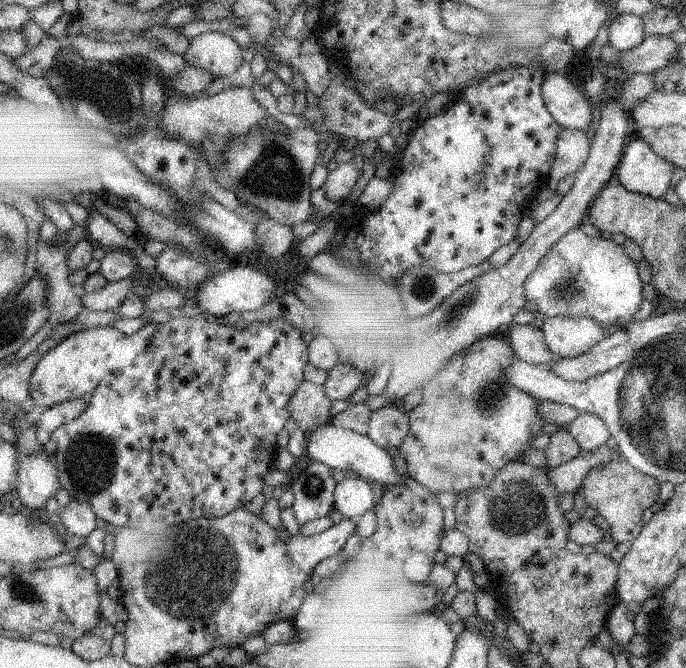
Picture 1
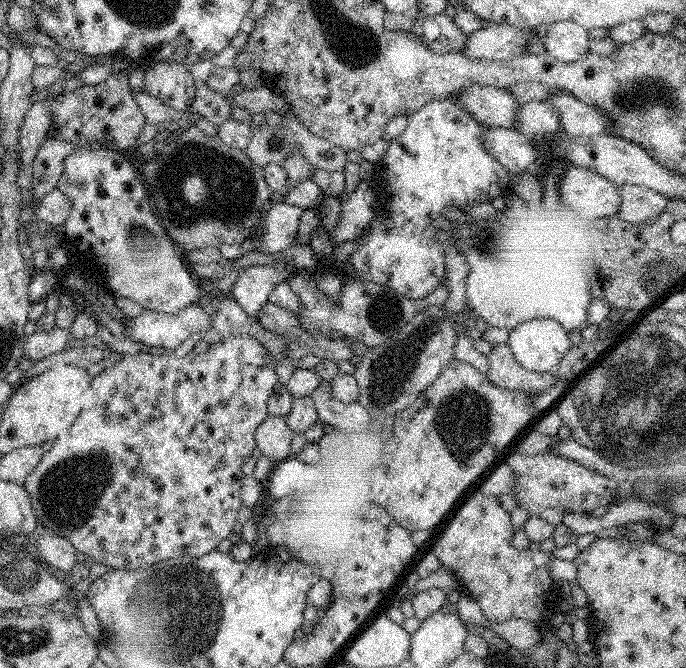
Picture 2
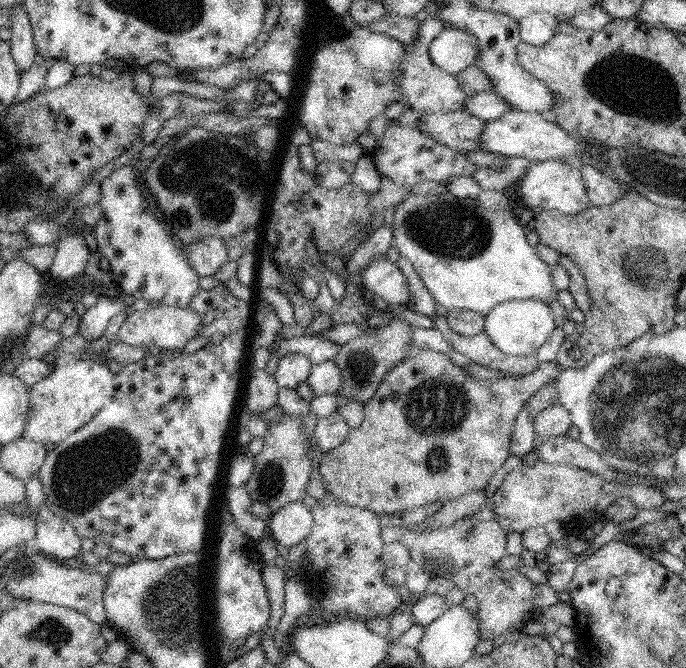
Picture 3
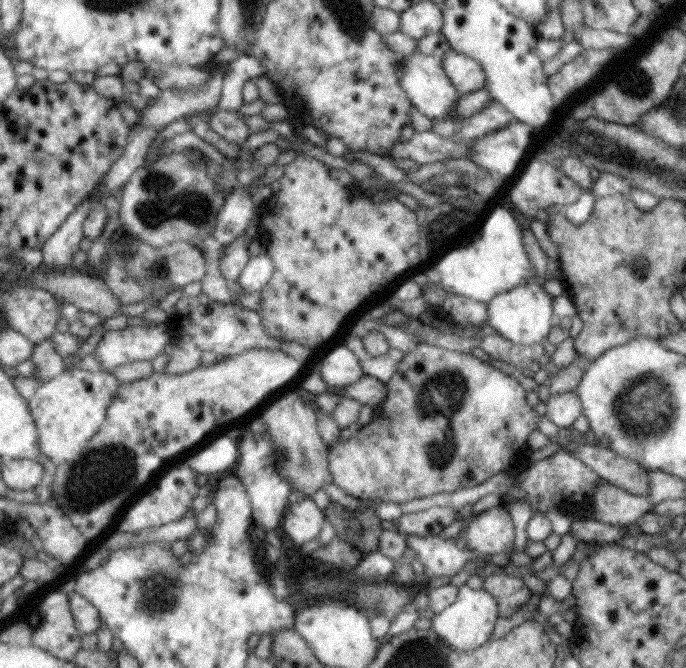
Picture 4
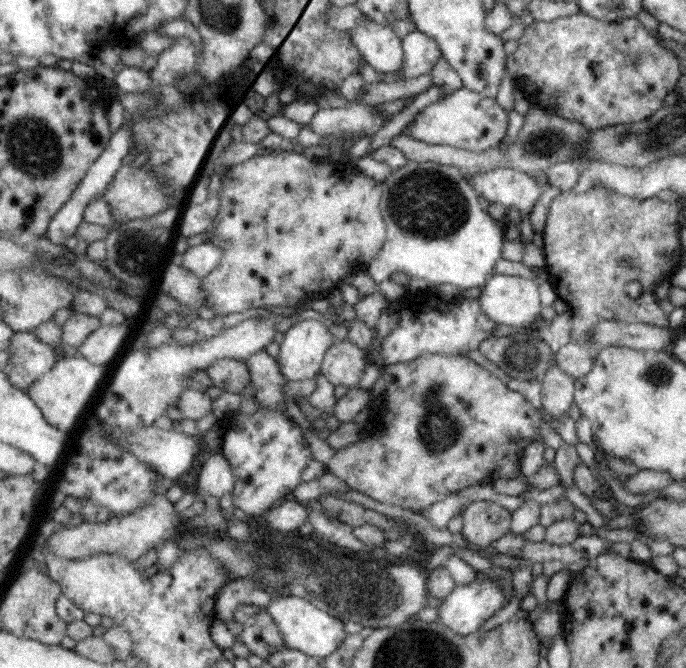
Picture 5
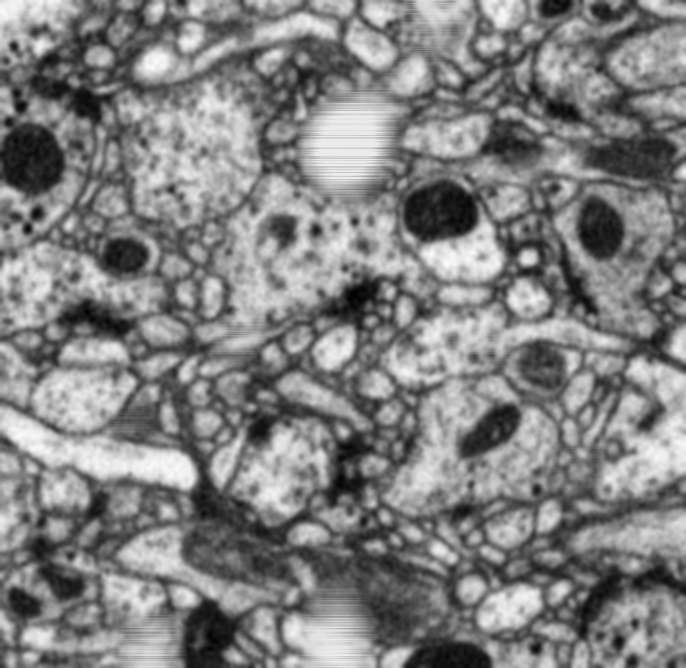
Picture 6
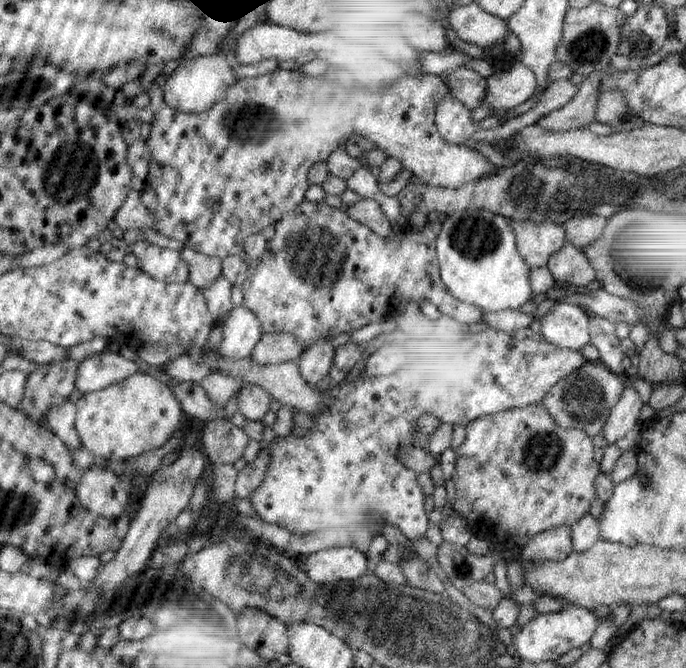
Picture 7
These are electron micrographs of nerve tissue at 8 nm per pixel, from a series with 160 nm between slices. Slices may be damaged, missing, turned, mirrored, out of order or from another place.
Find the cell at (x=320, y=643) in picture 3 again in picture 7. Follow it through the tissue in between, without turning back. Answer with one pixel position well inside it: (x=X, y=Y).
(x=313, y=647)

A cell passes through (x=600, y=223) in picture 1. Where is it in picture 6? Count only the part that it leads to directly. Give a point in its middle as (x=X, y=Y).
(x=611, y=237)

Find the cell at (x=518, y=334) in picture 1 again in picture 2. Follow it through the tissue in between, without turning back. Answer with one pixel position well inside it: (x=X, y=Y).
(x=502, y=369)

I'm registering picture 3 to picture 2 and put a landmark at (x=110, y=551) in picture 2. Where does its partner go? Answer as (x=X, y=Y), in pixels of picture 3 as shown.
(x=119, y=545)

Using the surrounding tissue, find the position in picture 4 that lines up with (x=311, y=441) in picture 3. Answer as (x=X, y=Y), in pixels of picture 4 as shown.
(x=319, y=429)

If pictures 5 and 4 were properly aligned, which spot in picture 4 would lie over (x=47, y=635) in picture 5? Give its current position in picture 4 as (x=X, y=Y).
(x=66, y=645)

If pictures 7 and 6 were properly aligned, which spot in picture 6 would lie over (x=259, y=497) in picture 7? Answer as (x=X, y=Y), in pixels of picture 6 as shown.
(x=229, y=478)

